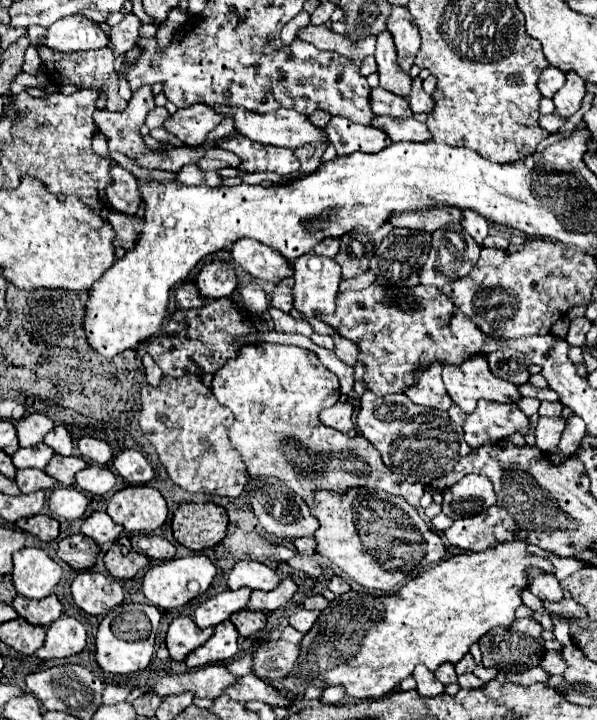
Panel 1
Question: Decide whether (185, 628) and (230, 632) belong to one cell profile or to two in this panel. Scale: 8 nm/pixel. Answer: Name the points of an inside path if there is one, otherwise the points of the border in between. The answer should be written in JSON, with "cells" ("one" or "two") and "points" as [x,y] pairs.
{"cells":"two","points":[[184,661],[188,657],[188,654],[194,652],[196,648],[200,648],[200,646],[203,646],[214,635],[214,627]]}

